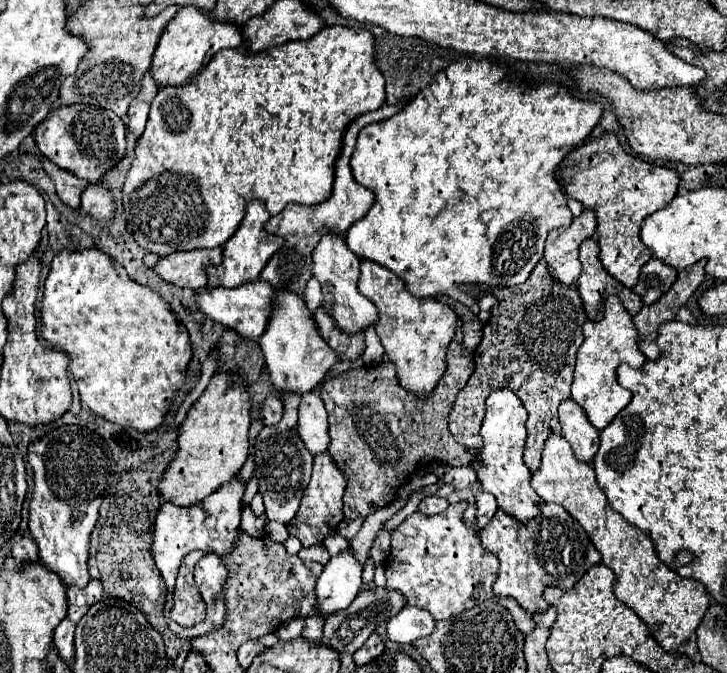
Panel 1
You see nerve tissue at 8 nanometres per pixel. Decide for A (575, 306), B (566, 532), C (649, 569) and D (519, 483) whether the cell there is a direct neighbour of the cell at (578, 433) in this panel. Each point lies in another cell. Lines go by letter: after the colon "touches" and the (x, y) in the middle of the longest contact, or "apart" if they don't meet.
A: touches (557, 413)
B: apart
C: touches (574, 451)
D: apart

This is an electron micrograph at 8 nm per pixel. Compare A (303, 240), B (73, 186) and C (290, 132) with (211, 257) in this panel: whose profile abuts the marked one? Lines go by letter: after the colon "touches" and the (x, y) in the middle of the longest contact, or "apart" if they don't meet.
A: apart
B: apart
C: touches (192, 249)

